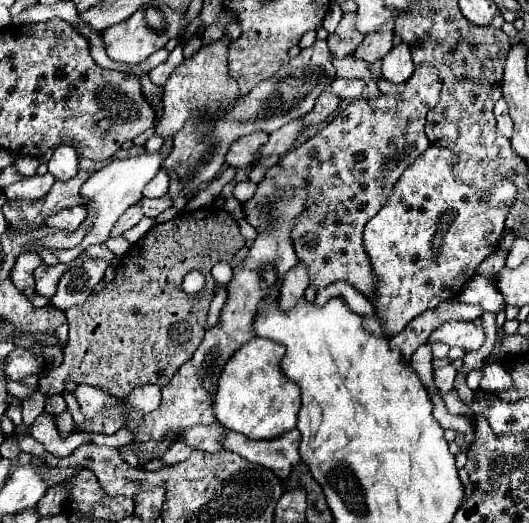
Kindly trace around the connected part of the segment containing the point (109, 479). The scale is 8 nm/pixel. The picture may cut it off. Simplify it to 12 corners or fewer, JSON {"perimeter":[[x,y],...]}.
{"perimeter":[[83,444],[59,468],[95,470],[109,496],[139,492],[143,470],[115,448]]}

